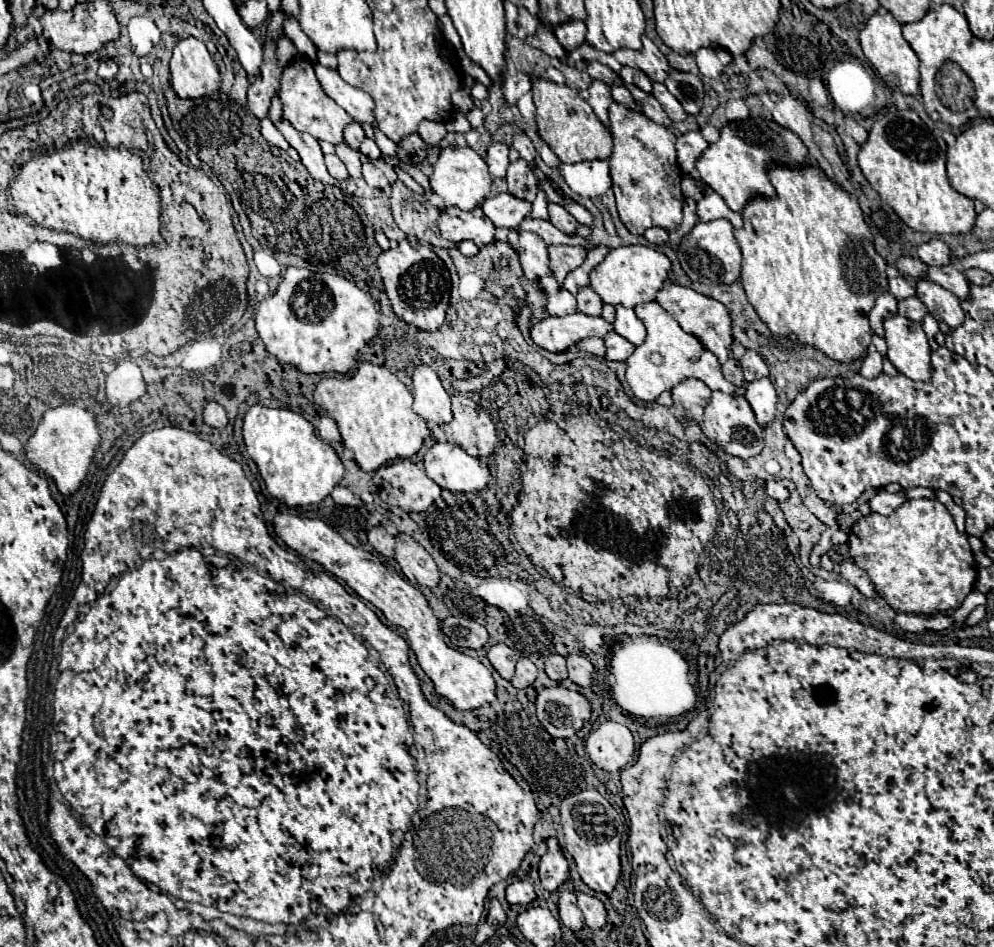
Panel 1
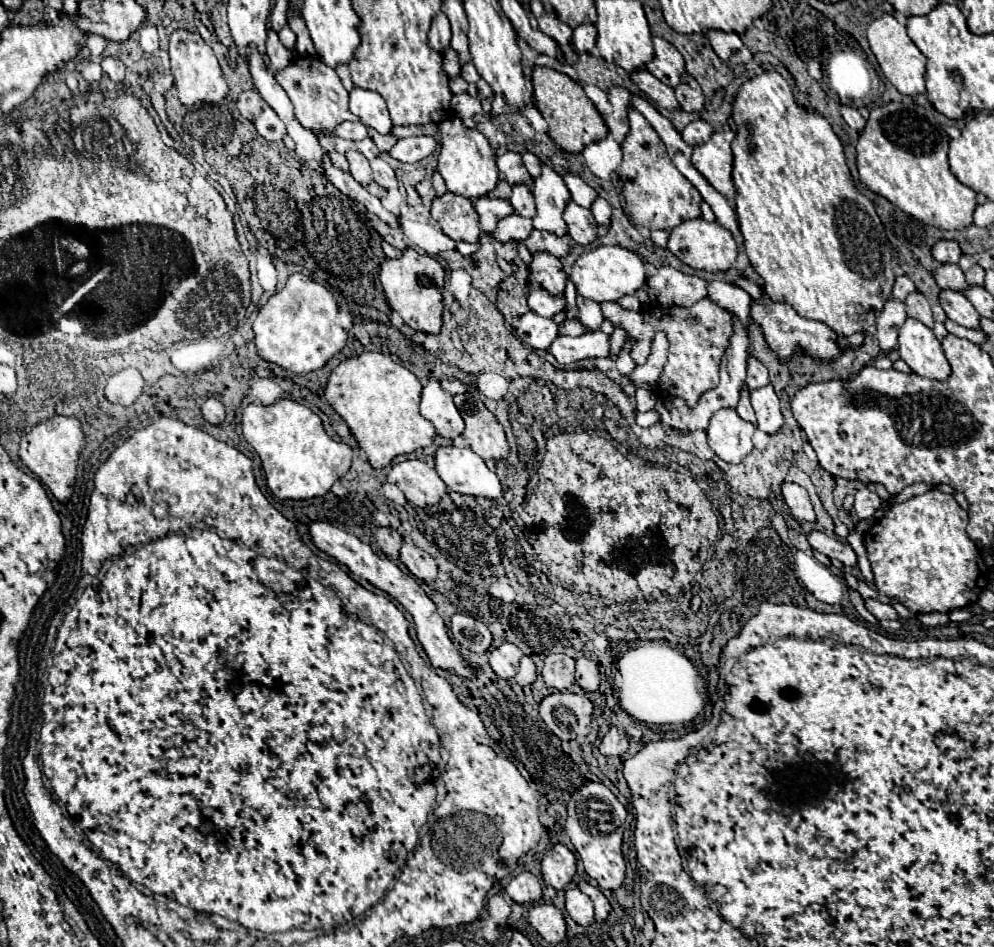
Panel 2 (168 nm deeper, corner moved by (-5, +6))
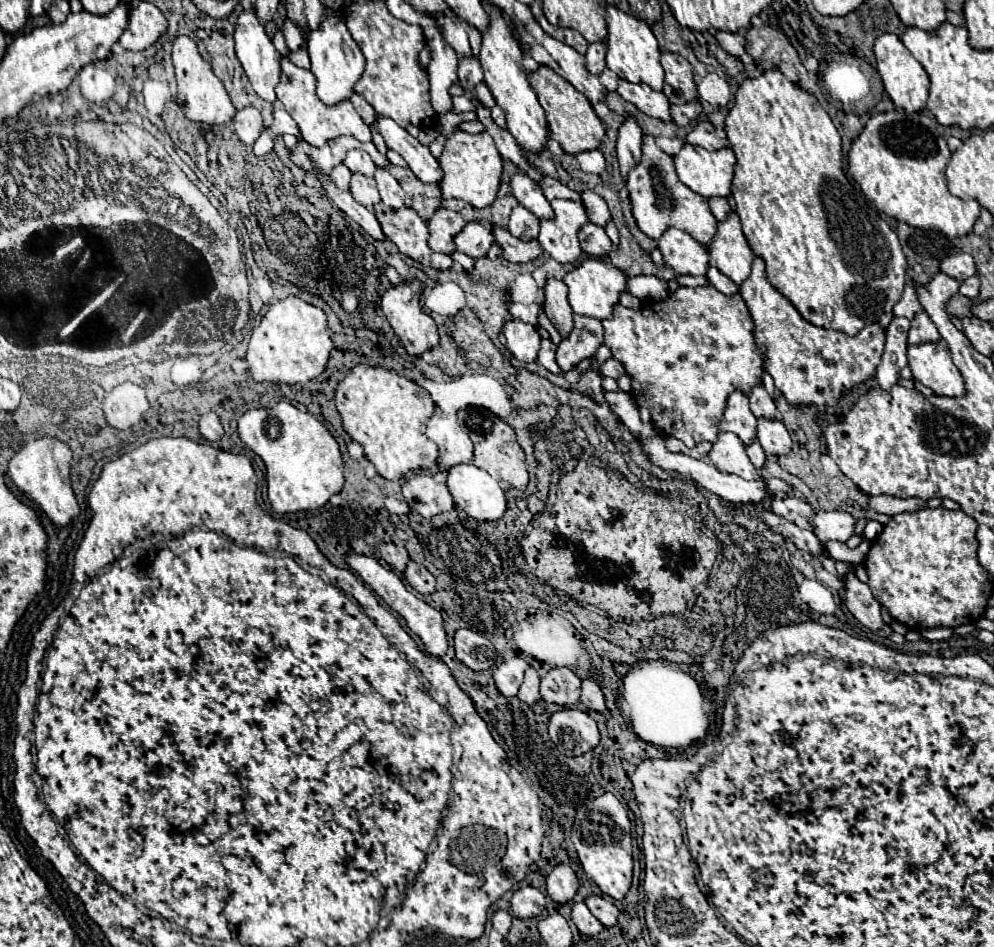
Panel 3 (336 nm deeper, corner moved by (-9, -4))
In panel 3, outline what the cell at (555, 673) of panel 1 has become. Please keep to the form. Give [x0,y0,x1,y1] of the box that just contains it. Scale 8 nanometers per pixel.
[541,668,581,706]

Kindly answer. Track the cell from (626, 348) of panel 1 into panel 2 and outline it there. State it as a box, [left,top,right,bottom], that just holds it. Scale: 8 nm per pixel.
[549,330,611,364]

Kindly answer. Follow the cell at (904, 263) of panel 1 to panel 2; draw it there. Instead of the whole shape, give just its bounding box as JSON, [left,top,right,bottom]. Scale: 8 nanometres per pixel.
[933,264,969,290]

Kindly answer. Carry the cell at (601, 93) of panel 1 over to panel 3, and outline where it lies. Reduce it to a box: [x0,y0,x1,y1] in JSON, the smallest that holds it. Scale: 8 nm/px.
[617,116,643,182]

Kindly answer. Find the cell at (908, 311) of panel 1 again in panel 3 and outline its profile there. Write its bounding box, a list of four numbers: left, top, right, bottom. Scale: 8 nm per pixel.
[907,312,941,346]

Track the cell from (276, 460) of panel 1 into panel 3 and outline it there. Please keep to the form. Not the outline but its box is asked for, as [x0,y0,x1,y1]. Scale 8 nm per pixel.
[237,402,345,514]

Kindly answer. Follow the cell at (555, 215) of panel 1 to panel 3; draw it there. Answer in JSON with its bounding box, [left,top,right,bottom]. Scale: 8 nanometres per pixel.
[579,224,613,258]

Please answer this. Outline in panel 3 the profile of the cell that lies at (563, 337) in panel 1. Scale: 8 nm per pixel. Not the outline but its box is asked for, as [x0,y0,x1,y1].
[501,320,541,362]

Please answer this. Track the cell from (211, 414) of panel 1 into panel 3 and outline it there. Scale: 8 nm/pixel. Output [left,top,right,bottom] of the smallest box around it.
[199,412,223,442]

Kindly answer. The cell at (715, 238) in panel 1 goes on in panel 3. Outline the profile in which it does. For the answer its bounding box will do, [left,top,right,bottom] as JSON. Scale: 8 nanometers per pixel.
[657,228,709,276]

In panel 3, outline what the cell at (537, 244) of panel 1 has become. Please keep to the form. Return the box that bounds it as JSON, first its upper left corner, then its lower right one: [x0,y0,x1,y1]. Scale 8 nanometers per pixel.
[543,280,573,338]

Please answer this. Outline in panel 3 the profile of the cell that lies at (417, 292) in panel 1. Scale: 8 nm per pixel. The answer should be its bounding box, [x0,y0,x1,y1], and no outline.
[381,282,439,356]

